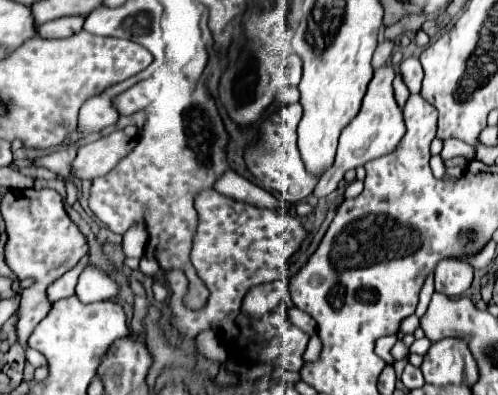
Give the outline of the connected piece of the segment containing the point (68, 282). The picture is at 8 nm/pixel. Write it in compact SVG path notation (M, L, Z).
M88 254L81 259L75 269L69 269L67 273L63 273L63 277L59 277L53 285L47 287L47 297L51 301L57 301L57 299L63 299L63 297L71 297L73 291L75 291L75 285L77 285L77 277L81 273L81 269L85 268L89 259Z

